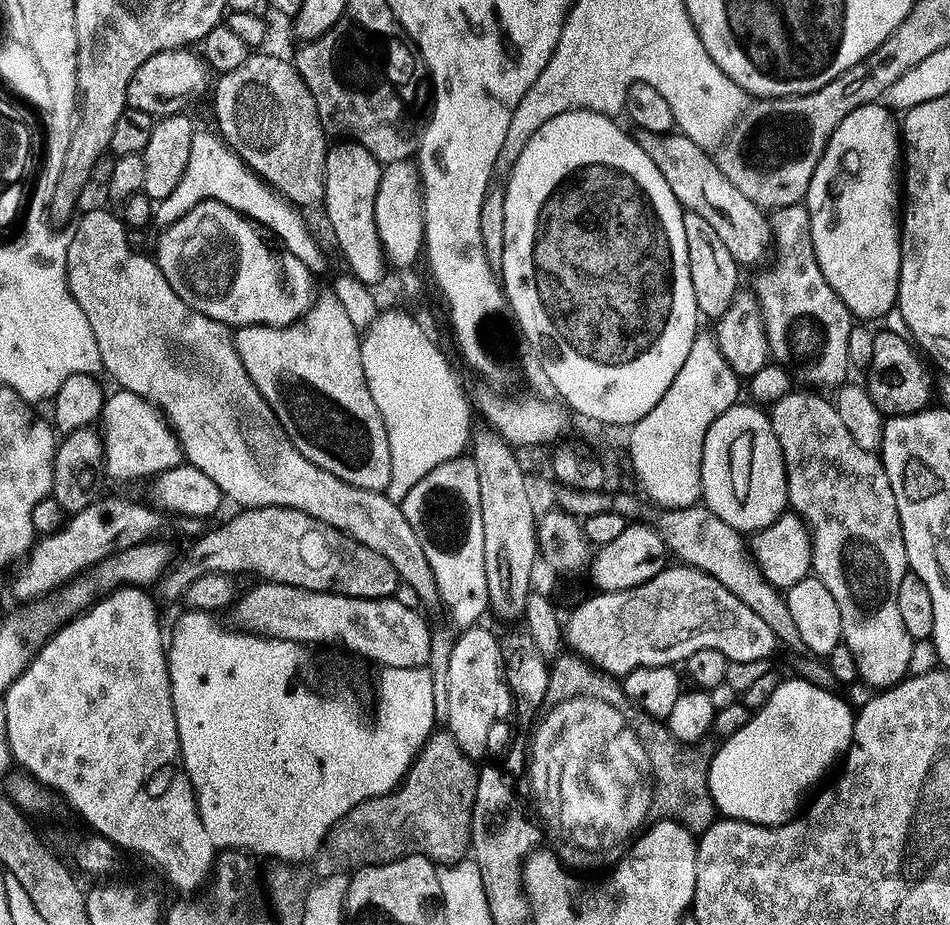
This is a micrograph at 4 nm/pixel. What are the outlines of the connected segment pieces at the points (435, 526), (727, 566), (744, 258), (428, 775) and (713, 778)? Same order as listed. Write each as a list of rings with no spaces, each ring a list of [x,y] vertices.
[[[471,455],[455,456],[450,462],[442,462],[442,466],[434,466],[410,494],[402,501],[406,514],[406,522],[410,522],[422,551],[426,554],[426,562],[430,562],[430,570],[434,574],[436,594],[439,603],[444,603],[448,616],[459,626],[472,626],[489,611],[488,591],[484,581],[484,539],[482,538],[482,498],[478,494],[478,470]]]
[[[703,504],[661,509],[658,514],[655,519],[653,518],[652,525],[671,555],[673,553],[680,558],[679,561],[683,565],[700,569],[722,583],[722,586],[730,590],[736,598],[745,602],[766,626],[770,626],[770,630],[774,631],[777,641],[783,647],[785,644],[788,649],[798,653],[798,656],[809,653],[801,634],[798,633],[794,618],[790,617],[787,599],[761,574],[743,535],[736,528],[723,522]]]
[[[678,130],[671,132],[637,131],[634,138],[646,154],[650,154],[650,162],[662,170],[662,178],[674,190],[674,198],[678,198],[681,208],[700,214],[710,222],[711,229],[722,238],[726,250],[730,250],[737,265],[759,265],[764,255],[769,255],[773,247],[772,226],[765,209],[758,207],[730,178],[726,178],[723,170],[717,166],[715,159],[705,149],[699,148],[694,141],[686,138]]]
[[[447,730],[433,731],[423,748],[416,754],[404,779],[385,796],[371,796],[358,802],[327,832],[323,845],[316,853],[312,866],[326,872],[344,868],[365,868],[371,864],[389,864],[404,856],[424,856],[440,866],[451,866],[469,855],[472,843],[472,811],[478,790],[478,764],[454,742]]]
[[[784,680],[769,694],[768,701],[757,712],[753,711],[748,721],[721,743],[724,745],[720,749],[715,749],[708,768],[708,789],[721,817],[775,826],[785,824],[797,815],[804,792],[811,793],[823,778],[824,771],[836,759],[837,763],[852,744],[854,708],[836,694],[808,680]]]

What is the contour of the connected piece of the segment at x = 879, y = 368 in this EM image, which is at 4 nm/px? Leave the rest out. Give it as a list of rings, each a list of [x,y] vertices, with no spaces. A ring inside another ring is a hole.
[[[887,330],[877,331],[873,342],[873,357],[866,367],[866,387],[874,406],[878,406],[886,418],[923,412],[929,407],[931,400],[928,399],[934,396],[934,392],[928,389],[928,372],[924,369],[921,353],[905,337]]]

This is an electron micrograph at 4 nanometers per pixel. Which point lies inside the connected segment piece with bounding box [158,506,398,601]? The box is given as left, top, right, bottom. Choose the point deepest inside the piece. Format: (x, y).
(278, 545)

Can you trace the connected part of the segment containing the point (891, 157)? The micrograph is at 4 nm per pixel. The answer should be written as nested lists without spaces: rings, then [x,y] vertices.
[[[880,102],[863,104],[858,110],[846,114],[846,118],[838,122],[838,130],[834,130],[802,201],[810,218],[808,229],[814,254],[826,282],[830,282],[834,294],[842,298],[853,317],[864,322],[879,321],[896,308],[900,281],[902,180],[898,169],[902,164],[902,132],[897,117],[895,120],[891,114]]]

